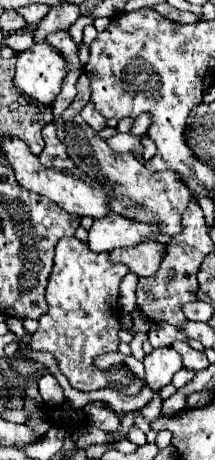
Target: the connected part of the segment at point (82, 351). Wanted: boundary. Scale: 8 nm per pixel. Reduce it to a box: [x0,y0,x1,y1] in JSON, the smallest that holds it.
[32,237,130,391]

